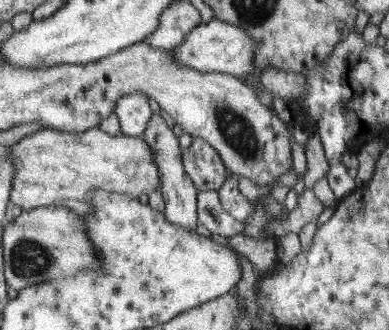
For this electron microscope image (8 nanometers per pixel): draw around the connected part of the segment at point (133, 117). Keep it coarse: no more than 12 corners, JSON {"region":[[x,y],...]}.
{"region":[[141,93],[122,97],[114,109],[121,134],[142,137],[153,113]]}

